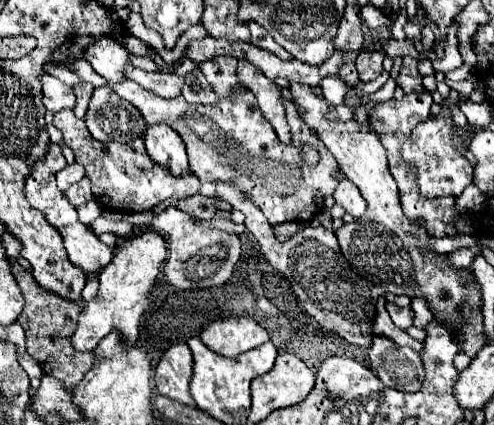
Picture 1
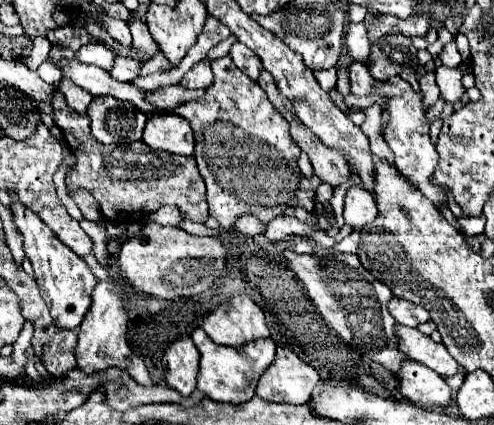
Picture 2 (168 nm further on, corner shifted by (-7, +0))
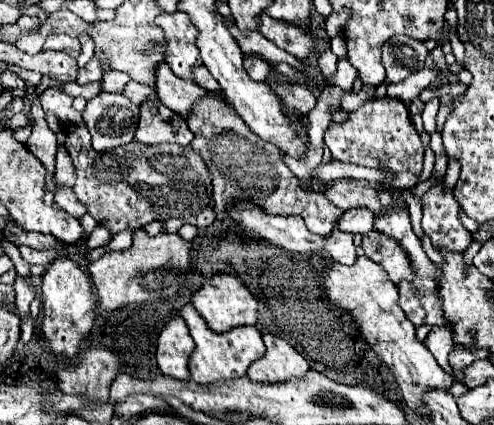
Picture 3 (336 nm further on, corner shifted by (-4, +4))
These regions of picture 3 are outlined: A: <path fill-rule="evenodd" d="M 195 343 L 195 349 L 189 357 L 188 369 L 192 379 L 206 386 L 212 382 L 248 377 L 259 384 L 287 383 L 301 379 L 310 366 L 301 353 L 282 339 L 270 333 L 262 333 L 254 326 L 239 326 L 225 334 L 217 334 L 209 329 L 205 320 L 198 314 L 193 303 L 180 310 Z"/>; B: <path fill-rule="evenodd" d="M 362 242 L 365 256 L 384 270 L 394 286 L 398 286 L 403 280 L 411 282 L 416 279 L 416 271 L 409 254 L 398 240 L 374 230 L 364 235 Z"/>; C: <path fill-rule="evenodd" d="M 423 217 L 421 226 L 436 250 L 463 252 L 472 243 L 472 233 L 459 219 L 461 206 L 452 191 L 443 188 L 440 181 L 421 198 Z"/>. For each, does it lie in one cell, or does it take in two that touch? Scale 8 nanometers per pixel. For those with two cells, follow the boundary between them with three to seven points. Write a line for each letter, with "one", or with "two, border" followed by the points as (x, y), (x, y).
A: two, border (262, 333), (261, 338), (265, 351), (261, 357), (255, 359), (248, 366), (247, 376)
B: one
C: one

